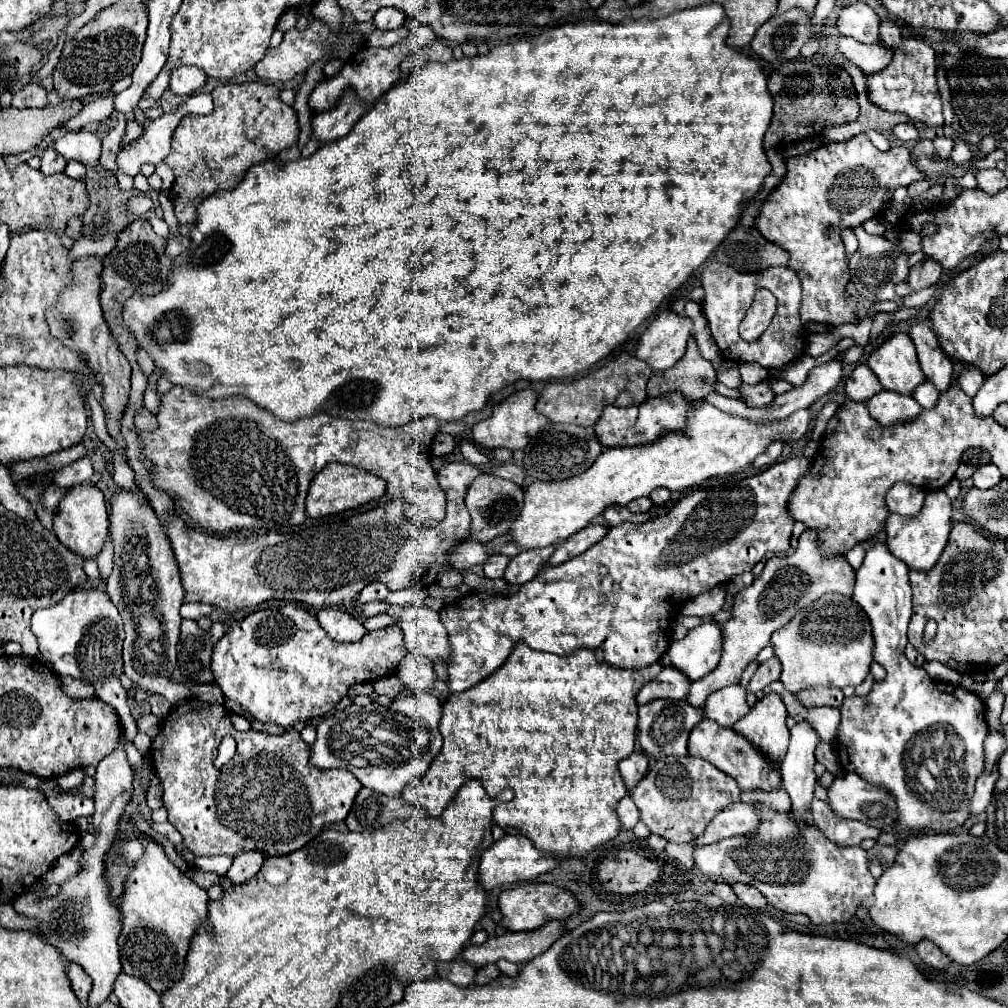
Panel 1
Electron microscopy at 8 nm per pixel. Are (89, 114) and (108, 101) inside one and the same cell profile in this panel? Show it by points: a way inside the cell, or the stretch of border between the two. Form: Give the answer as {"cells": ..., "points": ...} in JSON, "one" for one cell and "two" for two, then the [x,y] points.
{"cells":"one","points":[[98,110]]}

